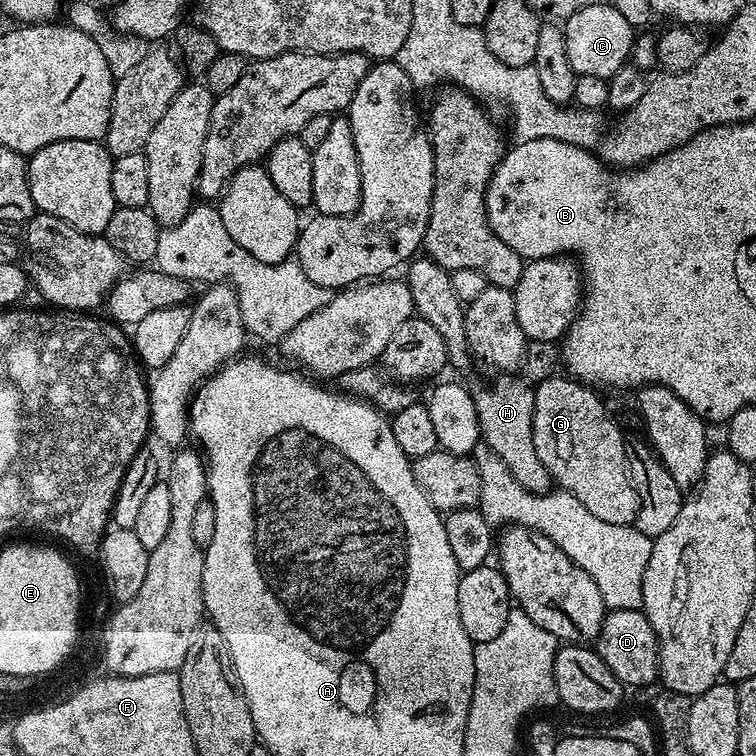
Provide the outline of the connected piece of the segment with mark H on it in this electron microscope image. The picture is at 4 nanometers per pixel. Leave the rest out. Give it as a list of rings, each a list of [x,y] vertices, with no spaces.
[[[502,374],[489,388],[475,389],[472,392],[474,406],[477,410],[477,422],[480,424],[480,440],[498,454],[498,458],[506,464],[510,474],[526,490],[531,492],[547,492],[553,487],[552,476],[542,466],[538,458],[538,450],[534,450],[532,437],[532,419],[534,418],[534,388],[530,383],[519,380],[519,375]]]

